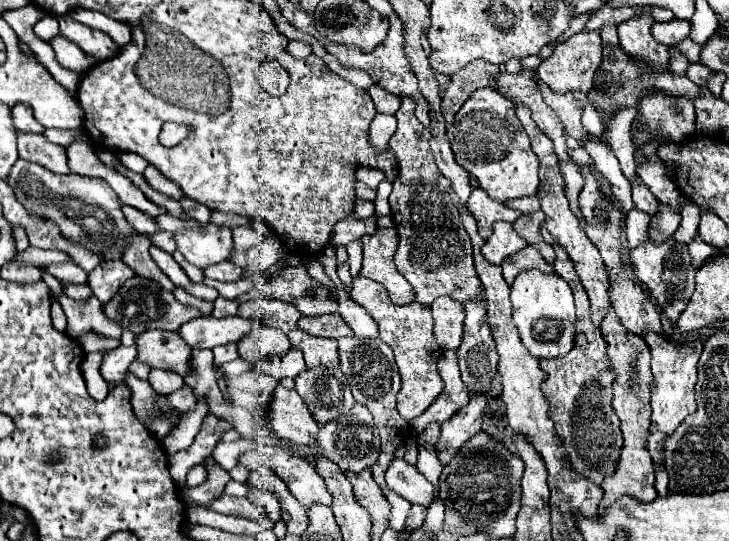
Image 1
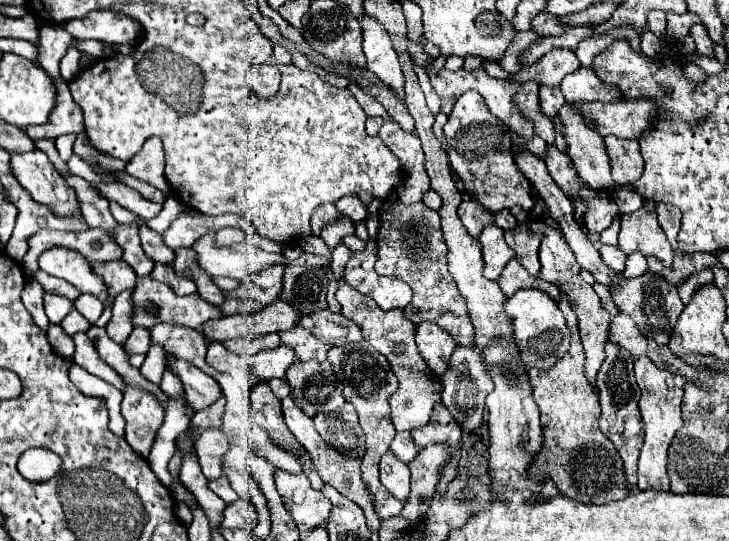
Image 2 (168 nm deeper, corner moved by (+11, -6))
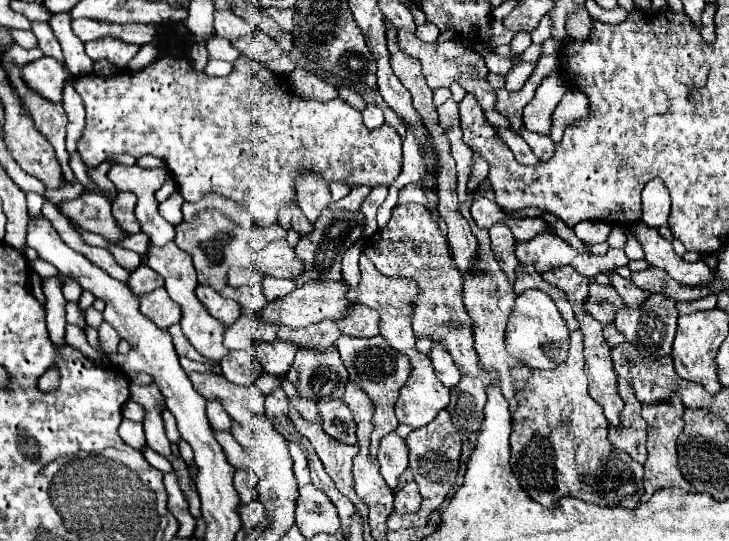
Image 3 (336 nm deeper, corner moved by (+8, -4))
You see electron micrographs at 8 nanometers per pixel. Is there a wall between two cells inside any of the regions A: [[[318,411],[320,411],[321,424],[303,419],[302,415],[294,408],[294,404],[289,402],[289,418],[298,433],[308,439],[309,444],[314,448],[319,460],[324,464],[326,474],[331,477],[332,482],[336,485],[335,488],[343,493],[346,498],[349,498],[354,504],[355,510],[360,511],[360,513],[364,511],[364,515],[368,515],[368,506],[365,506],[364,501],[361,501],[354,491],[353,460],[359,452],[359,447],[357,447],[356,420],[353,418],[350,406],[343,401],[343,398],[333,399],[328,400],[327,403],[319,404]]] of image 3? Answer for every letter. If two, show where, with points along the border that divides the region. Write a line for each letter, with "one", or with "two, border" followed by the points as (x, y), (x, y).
A: two, border (321, 424), (321, 428), (334, 438), (356, 446)

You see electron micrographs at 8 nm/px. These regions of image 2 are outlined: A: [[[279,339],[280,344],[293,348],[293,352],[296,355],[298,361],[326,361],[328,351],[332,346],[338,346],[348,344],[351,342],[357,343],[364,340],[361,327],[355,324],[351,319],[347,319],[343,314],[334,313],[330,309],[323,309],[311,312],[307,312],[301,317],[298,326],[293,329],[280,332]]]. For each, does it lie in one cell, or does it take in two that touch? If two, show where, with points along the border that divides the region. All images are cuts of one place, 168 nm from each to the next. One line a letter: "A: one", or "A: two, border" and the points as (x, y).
A: two, border (298, 326), (307, 328), (318, 338), (332, 345)

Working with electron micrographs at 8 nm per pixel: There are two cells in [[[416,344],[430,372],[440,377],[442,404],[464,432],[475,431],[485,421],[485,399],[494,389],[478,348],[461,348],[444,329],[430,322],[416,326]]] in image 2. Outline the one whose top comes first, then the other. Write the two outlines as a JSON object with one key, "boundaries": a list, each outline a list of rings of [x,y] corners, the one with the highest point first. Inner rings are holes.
{"boundaries":[[[[424,322],[416,326],[416,344],[430,372],[441,378],[457,347],[453,337],[439,326]]],[[[461,348],[453,352],[447,371],[440,378],[442,404],[464,432],[475,431],[485,421],[485,399],[494,389],[493,381],[485,370],[485,360],[478,348]]]]}

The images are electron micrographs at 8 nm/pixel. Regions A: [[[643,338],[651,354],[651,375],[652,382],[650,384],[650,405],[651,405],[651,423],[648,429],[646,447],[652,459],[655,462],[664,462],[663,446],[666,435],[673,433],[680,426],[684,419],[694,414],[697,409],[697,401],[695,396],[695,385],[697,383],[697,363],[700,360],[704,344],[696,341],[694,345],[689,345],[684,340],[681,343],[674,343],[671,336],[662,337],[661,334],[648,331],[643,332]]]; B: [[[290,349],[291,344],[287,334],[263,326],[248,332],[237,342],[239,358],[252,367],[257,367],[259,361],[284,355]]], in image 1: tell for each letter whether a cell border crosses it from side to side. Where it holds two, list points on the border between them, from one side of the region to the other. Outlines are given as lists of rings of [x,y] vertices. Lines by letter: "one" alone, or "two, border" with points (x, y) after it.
A: one
B: one

